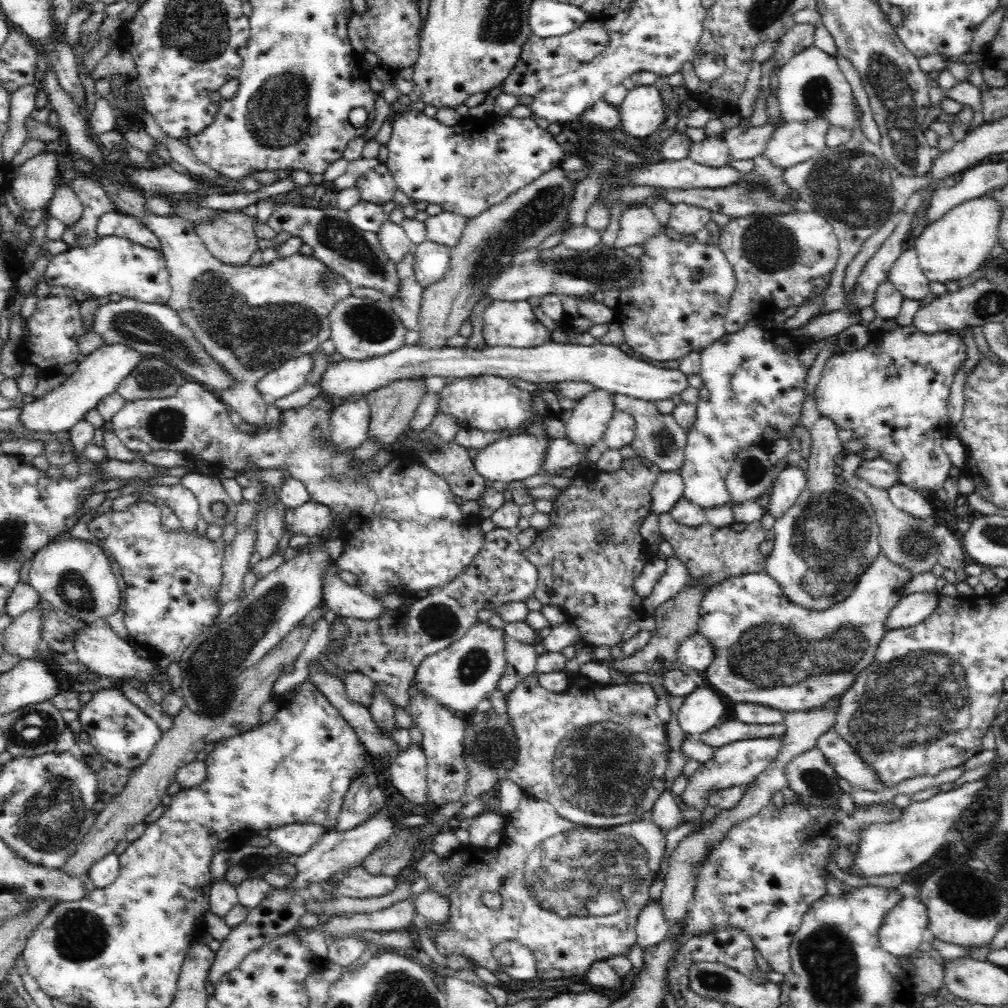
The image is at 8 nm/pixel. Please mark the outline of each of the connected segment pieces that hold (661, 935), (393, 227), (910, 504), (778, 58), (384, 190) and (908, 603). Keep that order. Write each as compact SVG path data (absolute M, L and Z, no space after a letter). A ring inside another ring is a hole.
M650 897L636 918L638 946L648 951L651 947L662 943L667 938L669 926L659 899Z
M387 217L384 219L377 237L382 249L386 253L386 257L396 266L404 260L408 252L411 251L411 240L407 237L403 226L394 223Z
M902 483L894 484L886 489L888 499L894 507L915 516L916 518L930 519L933 514L930 497L921 495Z
M812 23L796 24L783 34L774 50L774 64L782 66L799 52L814 44L814 32L816 27Z
M376 166L359 178L355 187L361 192L362 201L383 205L392 200L397 184L387 166Z
M936 590L933 593L914 592L901 597L899 604L886 615L886 630L918 624L936 609L940 596Z

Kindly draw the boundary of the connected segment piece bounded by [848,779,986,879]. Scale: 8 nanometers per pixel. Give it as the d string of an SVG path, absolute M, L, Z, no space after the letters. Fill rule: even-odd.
M982 779L976 780L975 782L969 782L964 784L959 789L950 789L949 791L941 791L940 793L936 794L935 796L932 796L930 800L924 800L923 802L918 801L912 801L910 805L908 805L908 808L906 808L903 812L903 816L894 823L871 823L867 824L867 826L863 829L863 832L861 833L861 836L859 837L859 842L856 844L857 852L856 855L854 855L854 861L852 869L855 873L848 873L850 875L854 875L858 877L859 879L868 879L872 876L892 876L892 874L906 874L909 873L911 870L914 870L914 868L917 868L920 866L920 864L924 864L928 859L932 858L936 852L940 851L942 846L944 846L945 843L945 834L949 831L955 828L955 822L960 817L960 814L966 810L966 808L970 807L970 804L972 804L972 800L974 800L974 796L980 792L981 788L986 788L986 782L982 781Z

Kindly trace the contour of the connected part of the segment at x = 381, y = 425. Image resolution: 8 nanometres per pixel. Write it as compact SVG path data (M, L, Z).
M424 377L418 379L407 379L404 381L395 381L388 386L378 388L374 392L366 395L364 398L368 400L370 406L371 419L367 438L376 438L383 442L385 452L390 451L390 446L397 440L398 436L404 432L414 416L417 407L427 393Z

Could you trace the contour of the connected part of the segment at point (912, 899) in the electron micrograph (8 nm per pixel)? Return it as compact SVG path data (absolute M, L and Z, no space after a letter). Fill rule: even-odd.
M916 896L904 897L882 920L878 928L879 946L886 954L896 958L908 957L918 950L923 939L923 933L927 933L928 915L926 915L926 906L920 903Z

